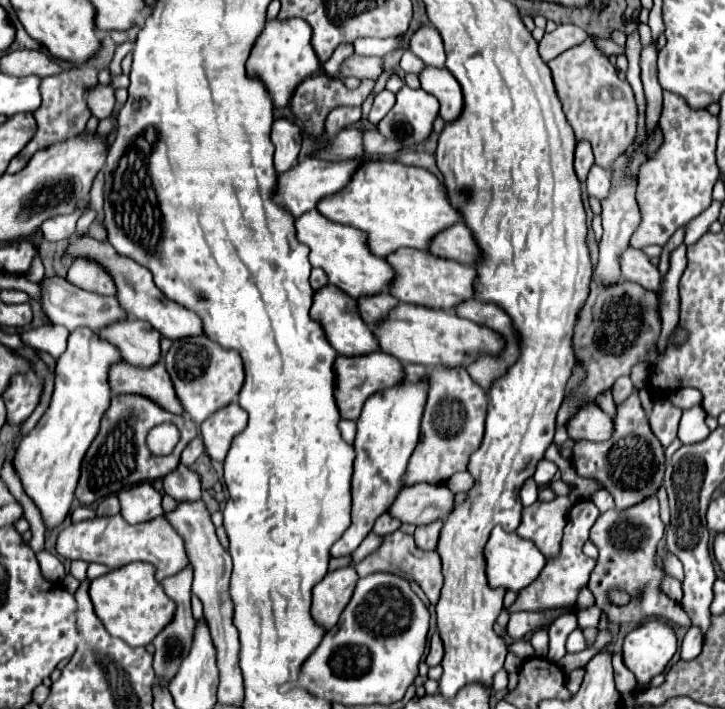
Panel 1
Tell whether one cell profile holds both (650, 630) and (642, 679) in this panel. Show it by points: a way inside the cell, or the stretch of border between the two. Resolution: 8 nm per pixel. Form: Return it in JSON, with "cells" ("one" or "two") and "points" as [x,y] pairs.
{"cells":"one","points":[[649,650]]}

